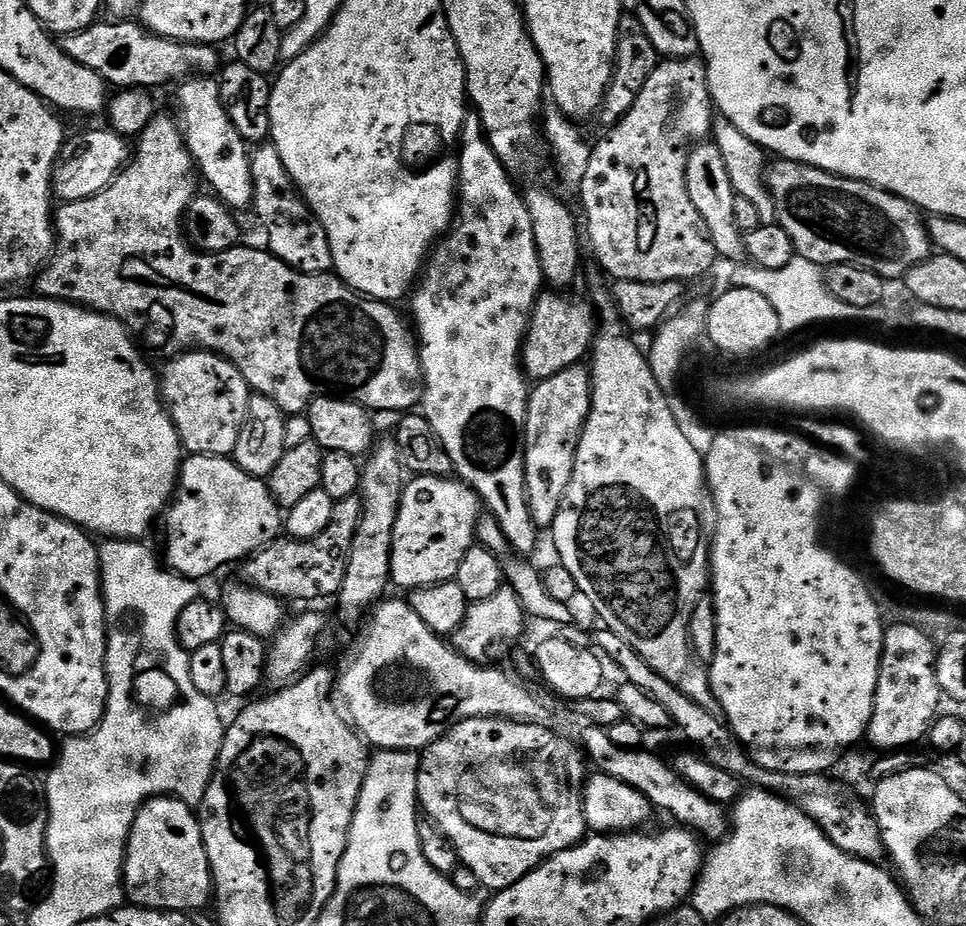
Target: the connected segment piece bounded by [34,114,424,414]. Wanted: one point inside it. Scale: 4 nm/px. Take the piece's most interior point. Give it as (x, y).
(294, 337)

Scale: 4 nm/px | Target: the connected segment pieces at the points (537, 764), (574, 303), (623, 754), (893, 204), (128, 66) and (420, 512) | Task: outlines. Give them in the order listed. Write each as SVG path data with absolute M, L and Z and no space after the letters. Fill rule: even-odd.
M475 716L469 720L463 720L457 724L452 725L444 735L439 736L429 748L423 749L422 755L420 756L420 770L416 773L416 794L418 797L419 807L422 809L423 815L427 819L431 820L433 824L439 828L440 833L445 836L446 839L452 843L454 850L456 851L456 859L461 865L464 864L472 871L472 876L481 884L484 888L492 888L493 893L500 892L503 888L509 888L514 886L514 882L518 882L526 874L530 874L539 866L543 864L545 860L549 860L554 854L558 854L562 850L567 848L573 848L576 844L580 843L581 840L585 839L586 836L586 825L584 823L584 785L586 783L586 771L584 772L584 764L586 768L586 760L582 755L581 749L577 747L575 743L572 744L567 740L567 735L561 734L559 731L551 728L544 728L541 724L524 724L520 720L501 720L498 716Z
M556 290L541 291L532 307L528 333L524 335L522 367L529 381L539 382L562 374L562 370L577 367L580 360L589 355L590 347L598 328L594 308L587 299L571 300ZM593 316L593 317L592 317Z
M591 722L583 725L585 728L580 732L579 747L583 755L587 757L597 773L614 778L634 790L638 790L648 799L653 809L669 812L677 825L683 826L696 833L705 841L719 842L730 831L730 816L721 805L715 804L710 798L703 796L694 786L686 783L667 759L659 760L652 752L644 752L640 748L623 748L614 746L610 742L607 731L599 724Z
M777 159L776 165L766 172L768 190L774 198L776 219L781 228L790 234L797 256L821 266L833 264L853 264L878 273L885 281L903 278L914 265L928 259L933 251L932 241L928 239L928 225L921 209L902 197L894 195L873 184L861 180L851 180L836 176L809 164L799 164L793 160Z
M97 22L90 25L86 30L65 36L59 41L59 46L74 62L86 66L86 70L94 70L113 89L152 90L155 84L168 84L171 80L183 82L197 76L211 77L221 71L222 63L220 64L220 56L216 53L219 51L213 45L181 44L179 40L167 40L161 36L155 36L147 28L136 22L107 23Z
M419 475L409 479L400 494L400 509L394 526L391 583L415 590L455 581L462 558L474 547L476 523L481 515L480 497L463 480Z

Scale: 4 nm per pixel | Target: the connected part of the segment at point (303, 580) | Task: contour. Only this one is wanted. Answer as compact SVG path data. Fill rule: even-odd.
M359 495L336 501L330 526L313 540L293 540L277 538L254 556L248 557L239 565L239 579L249 588L256 588L271 596L288 600L324 600L327 596L335 597L346 578L348 548L356 533L360 521L362 505Z

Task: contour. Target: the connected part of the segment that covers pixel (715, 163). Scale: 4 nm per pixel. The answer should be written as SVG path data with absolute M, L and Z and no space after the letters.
M701 142L688 153L686 162L686 190L694 210L698 210L700 220L712 239L712 245L721 261L740 262L745 259L744 237L734 222L734 198L737 196L726 174L726 162L722 162L722 153L714 142Z

